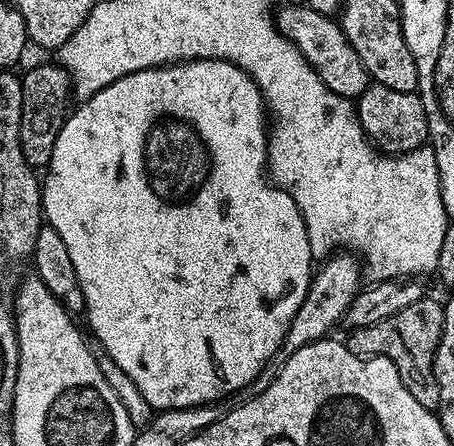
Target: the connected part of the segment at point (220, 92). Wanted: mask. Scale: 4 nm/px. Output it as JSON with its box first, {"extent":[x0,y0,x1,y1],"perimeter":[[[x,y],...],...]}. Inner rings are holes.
{"extent":[42,59,312,411],"perimeter":[[[189,59],[186,63],[149,67],[120,77],[89,99],[81,100],[67,114],[60,137],[56,137],[56,149],[52,149],[46,179],[44,175],[42,183],[45,222],[64,237],[64,245],[76,268],[76,281],[80,281],[84,293],[84,318],[90,322],[95,337],[102,342],[101,350],[106,351],[108,357],[128,373],[128,377],[132,377],[133,384],[153,409],[167,411],[199,407],[225,400],[225,395],[241,387],[249,388],[280,349],[292,325],[292,317],[296,317],[296,309],[300,309],[308,293],[312,256],[304,217],[300,217],[300,209],[296,209],[296,201],[292,201],[287,191],[279,191],[264,178],[267,138],[268,112],[261,89],[248,73],[223,59]]]}

